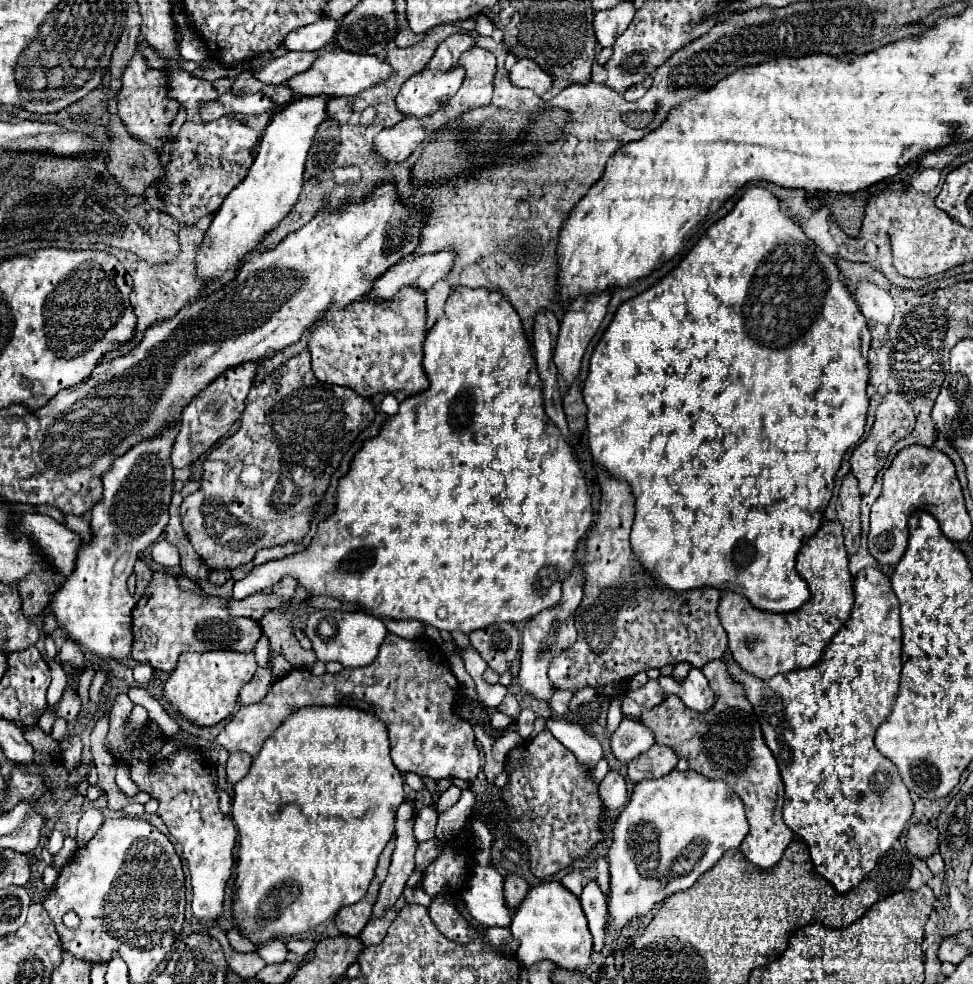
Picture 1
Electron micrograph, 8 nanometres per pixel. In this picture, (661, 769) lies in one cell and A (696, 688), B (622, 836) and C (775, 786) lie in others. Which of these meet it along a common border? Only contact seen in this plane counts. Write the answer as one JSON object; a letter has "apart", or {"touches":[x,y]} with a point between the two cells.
{"A":"apart","B":{"touches":[655,778]},"C":{"touches":[670,747]}}

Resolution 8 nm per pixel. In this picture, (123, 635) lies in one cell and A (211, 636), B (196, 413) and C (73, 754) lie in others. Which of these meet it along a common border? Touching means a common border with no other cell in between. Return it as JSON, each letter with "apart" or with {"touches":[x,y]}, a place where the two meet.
{"A":{"touches":[131,627]},"B":{"touches":[173,444]},"C":"apart"}

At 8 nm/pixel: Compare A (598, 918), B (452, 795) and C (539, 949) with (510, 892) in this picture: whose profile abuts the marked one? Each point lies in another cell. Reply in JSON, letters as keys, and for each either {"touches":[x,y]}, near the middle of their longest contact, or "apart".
{"A":"apart","B":"apart","C":{"touches":[523,898]}}

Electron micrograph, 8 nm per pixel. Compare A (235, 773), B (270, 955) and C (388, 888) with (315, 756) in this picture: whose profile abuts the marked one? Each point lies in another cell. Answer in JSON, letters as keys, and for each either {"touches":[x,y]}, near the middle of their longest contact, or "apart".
{"A":{"touches":[246,774]},"B":{"touches":[270,938]},"C":{"touches":[395,816]}}

